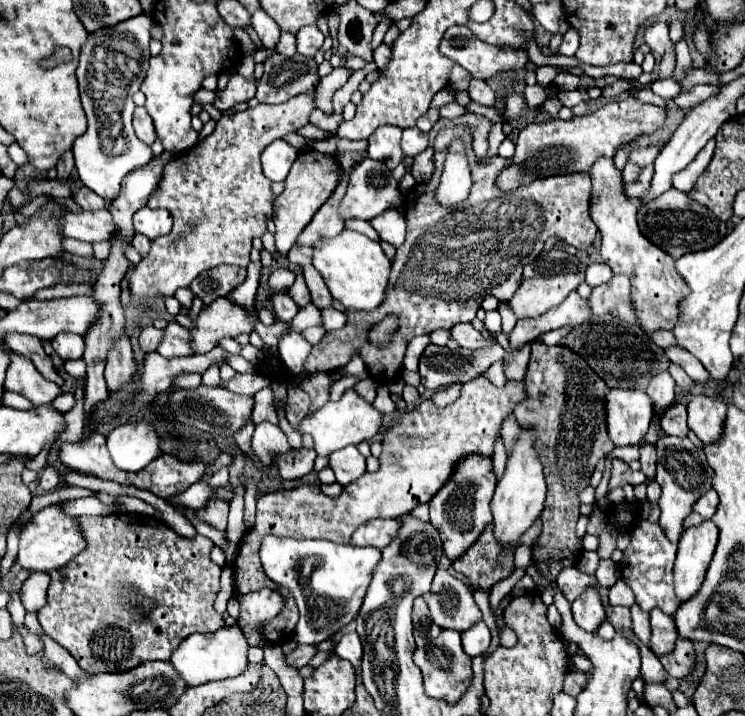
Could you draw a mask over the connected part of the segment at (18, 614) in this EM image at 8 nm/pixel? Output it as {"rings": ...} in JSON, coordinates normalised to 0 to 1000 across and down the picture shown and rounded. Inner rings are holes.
{"rings":[[[19,828],[11,839],[11,853],[16,859],[16,867],[21,867],[21,873],[27,876],[30,881],[30,873],[32,873],[32,859],[35,859],[35,851],[30,845],[30,837],[27,837],[27,828]]]}

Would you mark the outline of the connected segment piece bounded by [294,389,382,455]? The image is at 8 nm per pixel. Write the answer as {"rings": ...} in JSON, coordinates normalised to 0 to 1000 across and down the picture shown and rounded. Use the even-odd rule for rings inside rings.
{"rings":[[[467,543],[456,560],[446,563],[440,560],[438,566],[432,566],[421,580],[408,582],[405,591],[400,591],[395,599],[405,608],[419,608],[424,624],[427,624],[427,635],[443,635],[451,627],[459,627],[464,622],[481,622],[483,616],[494,616],[497,610],[502,610],[507,605],[513,594],[513,580],[489,557],[483,557],[472,543]]]}

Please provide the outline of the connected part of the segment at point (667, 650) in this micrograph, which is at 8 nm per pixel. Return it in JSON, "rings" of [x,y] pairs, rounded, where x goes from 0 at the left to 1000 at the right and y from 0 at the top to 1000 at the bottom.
{"rings":[[[886,851],[872,853],[872,867],[875,867],[875,892],[872,892],[872,906],[881,915],[899,915],[907,904],[907,870],[899,859],[889,856]]]}

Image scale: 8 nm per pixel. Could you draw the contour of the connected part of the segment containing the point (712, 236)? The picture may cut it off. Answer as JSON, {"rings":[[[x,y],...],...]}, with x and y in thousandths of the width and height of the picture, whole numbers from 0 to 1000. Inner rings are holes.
{"rings":[[[899,264],[889,270],[883,278],[864,286],[864,292],[856,292],[856,314],[859,323],[889,351],[902,356],[905,362],[926,353],[926,351],[942,351],[974,331],[974,314],[964,309],[945,286],[929,281],[921,270],[910,264]]]}

